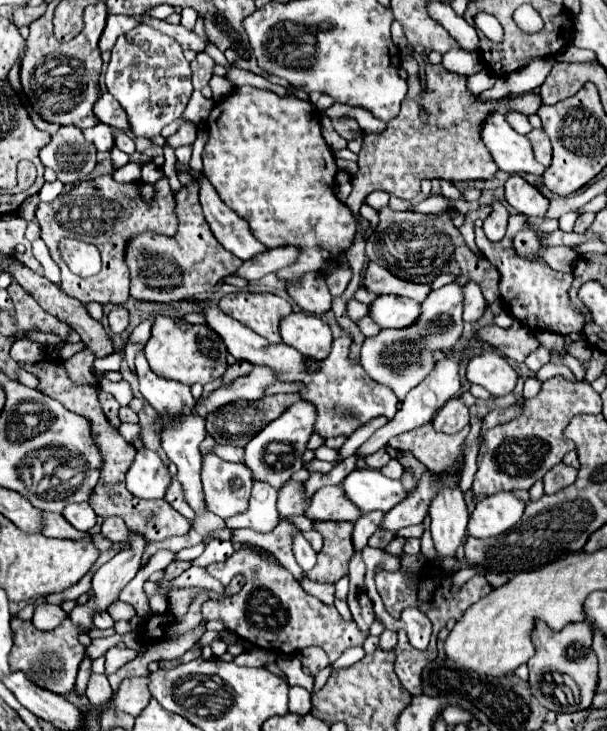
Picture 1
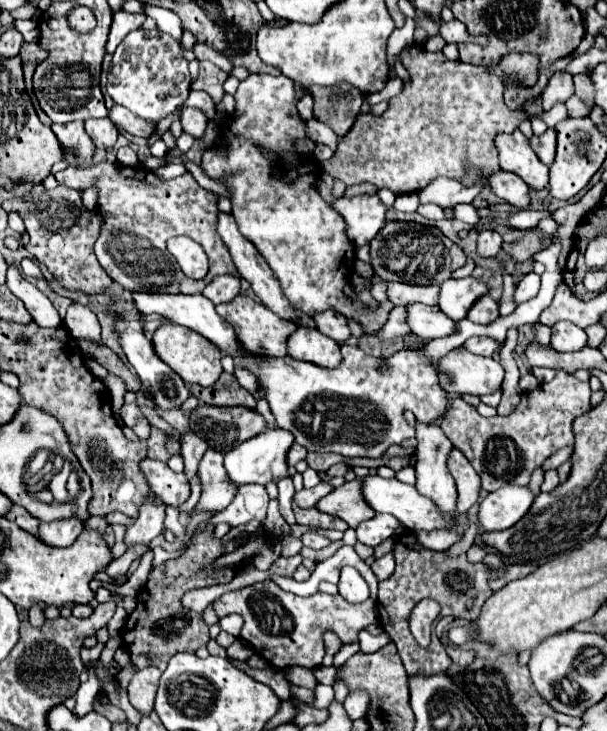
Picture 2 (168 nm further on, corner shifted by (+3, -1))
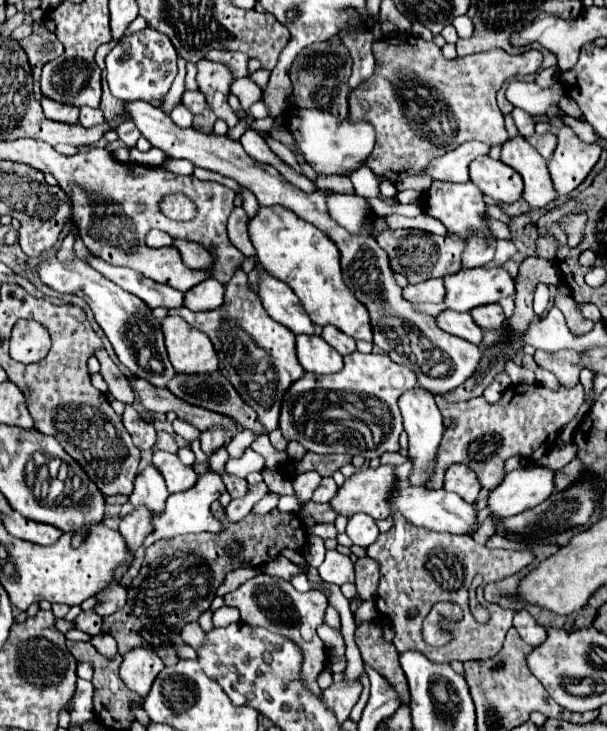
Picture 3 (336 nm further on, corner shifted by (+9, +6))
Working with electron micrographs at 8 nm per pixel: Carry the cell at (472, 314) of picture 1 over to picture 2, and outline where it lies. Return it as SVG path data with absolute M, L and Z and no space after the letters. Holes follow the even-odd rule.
M490 295L478 297L478 303L474 303L470 307L470 313L468 313L468 319L472 323L480 323L480 325L488 325L496 317L498 317L498 305L496 305L496 301Z

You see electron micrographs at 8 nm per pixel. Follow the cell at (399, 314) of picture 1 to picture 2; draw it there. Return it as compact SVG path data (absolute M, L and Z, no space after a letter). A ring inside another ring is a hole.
M422 303L406 305L406 325L410 327L410 333L428 341L446 337L456 329L456 323L450 321L436 305L428 307Z

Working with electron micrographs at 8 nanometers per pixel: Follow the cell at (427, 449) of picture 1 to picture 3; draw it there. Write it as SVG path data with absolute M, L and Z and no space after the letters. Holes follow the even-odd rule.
M454 464L448 468L446 478L444 478L444 490L458 494L466 502L476 502L480 488L482 486L480 486L474 470L470 470L468 466Z

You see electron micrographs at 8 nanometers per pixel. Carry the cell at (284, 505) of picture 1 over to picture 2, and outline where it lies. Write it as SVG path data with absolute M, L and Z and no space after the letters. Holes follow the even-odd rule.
M318 483L316 487L312 487L312 489L302 489L302 491L298 491L296 495L294 495L294 503L298 503L302 509L310 509L310 507L314 507L326 493L330 493L332 491L332 485L328 485L328 483Z

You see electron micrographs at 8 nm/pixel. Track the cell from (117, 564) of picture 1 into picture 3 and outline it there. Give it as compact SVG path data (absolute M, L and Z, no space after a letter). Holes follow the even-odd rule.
M146 466L134 482L134 492L130 494L132 506L148 506L156 514L164 508L166 498L168 490L162 474L156 470L156 466Z

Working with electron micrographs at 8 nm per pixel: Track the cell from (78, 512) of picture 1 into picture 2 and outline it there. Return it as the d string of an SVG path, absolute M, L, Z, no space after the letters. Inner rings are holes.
M68 517L62 521L52 521L52 523L42 523L38 537L56 547L66 547L70 545L84 529L84 521L78 521L78 517Z

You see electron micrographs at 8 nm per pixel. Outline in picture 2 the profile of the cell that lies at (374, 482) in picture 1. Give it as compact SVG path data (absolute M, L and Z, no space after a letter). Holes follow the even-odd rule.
M366 475L360 479L362 481L362 495L366 499L366 503L376 511L376 513L392 513L396 519L400 519L400 523L408 529L424 529L424 531L432 531L432 529L444 529L444 527L454 527L454 521L450 517L440 515L440 511L436 509L436 505L432 501L428 501L426 497L422 497L416 487L406 485L398 479L382 479L380 475Z

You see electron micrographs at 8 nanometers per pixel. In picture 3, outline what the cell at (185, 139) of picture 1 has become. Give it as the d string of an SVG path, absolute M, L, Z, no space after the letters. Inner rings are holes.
M186 90L182 96L182 104L192 112L192 114L202 114L202 110L206 108L206 98L200 90Z

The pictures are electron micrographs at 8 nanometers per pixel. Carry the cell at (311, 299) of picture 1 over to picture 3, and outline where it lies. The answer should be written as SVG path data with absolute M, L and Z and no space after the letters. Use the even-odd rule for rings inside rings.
M334 326L322 328L322 338L324 338L334 350L338 350L342 356L348 356L348 354L356 352L356 340L350 338L350 336L346 336L346 334L342 334L342 332L336 330Z

